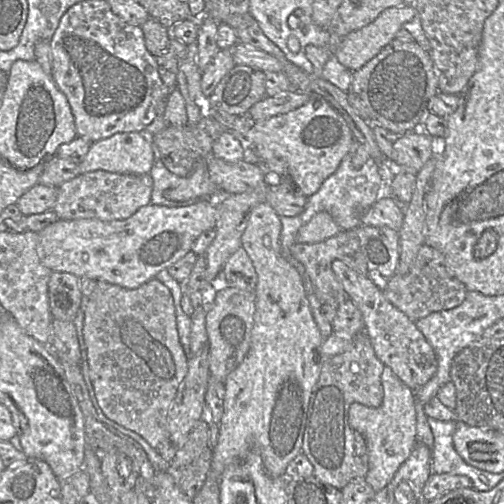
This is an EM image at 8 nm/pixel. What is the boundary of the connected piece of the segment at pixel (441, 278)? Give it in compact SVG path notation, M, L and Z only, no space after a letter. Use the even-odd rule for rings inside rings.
M423 245L418 251L409 272L404 275L395 273L387 280L382 291L387 300L412 321L433 312L457 307L464 301L468 292L449 268L444 255L427 245Z

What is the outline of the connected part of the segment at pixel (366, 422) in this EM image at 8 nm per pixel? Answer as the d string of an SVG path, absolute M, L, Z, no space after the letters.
M387 366L381 374L381 384L383 400L379 407L371 408L360 403L352 403L348 411L349 425L366 441L369 469L365 480L375 492L382 490L390 483L417 443L414 391Z

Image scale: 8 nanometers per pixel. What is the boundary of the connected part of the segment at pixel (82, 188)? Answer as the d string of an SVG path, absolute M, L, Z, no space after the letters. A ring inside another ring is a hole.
M103 170L80 173L57 187L53 207L59 219L123 220L151 203L153 179L149 174L117 174Z

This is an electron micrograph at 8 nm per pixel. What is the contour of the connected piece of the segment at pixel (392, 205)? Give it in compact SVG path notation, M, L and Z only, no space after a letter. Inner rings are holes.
M393 197L379 198L362 216L362 223L371 226L387 226L397 232L403 225L404 206Z

